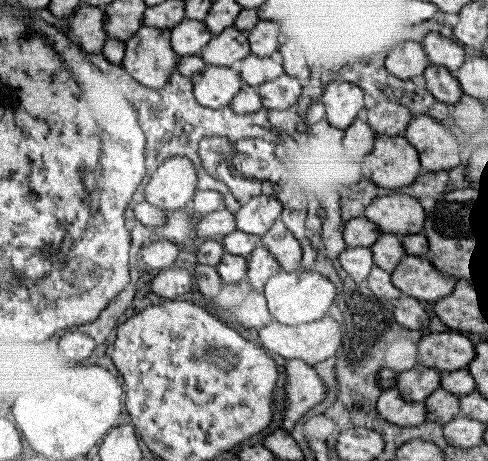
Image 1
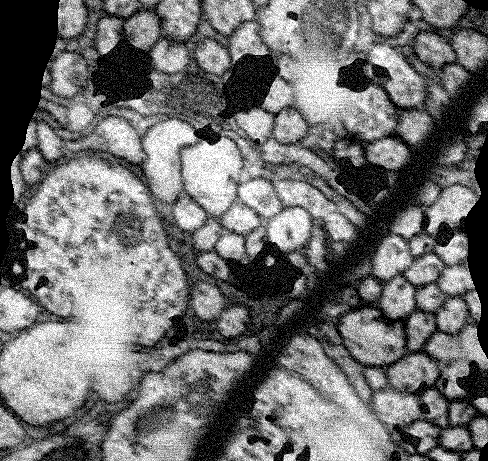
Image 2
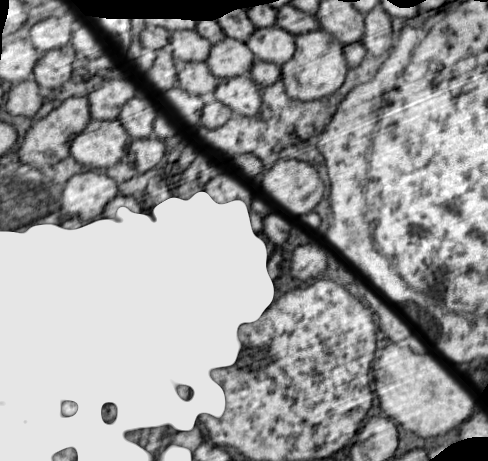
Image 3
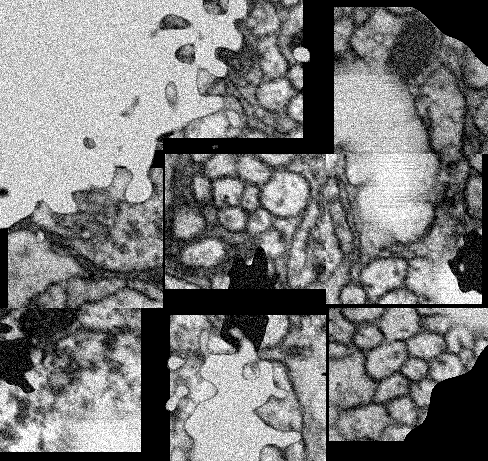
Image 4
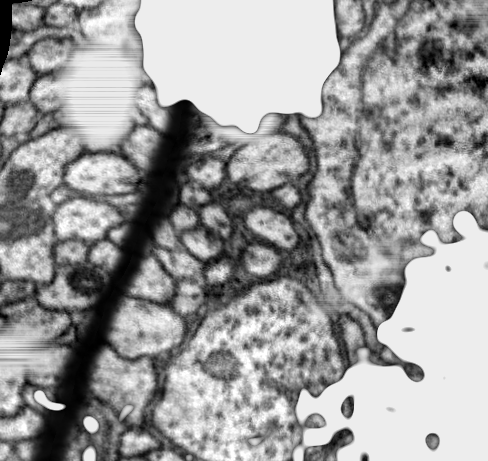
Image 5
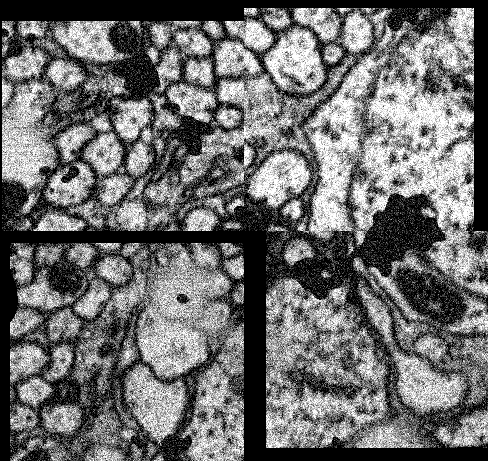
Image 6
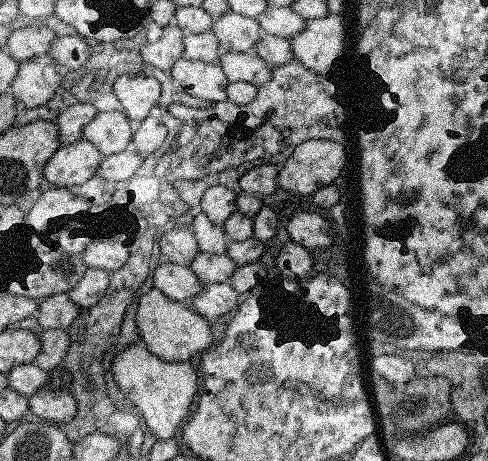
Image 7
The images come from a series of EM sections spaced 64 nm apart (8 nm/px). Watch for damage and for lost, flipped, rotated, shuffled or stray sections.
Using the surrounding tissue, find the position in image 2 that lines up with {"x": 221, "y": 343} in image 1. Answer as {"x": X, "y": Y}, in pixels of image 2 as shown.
{"x": 147, "y": 241}

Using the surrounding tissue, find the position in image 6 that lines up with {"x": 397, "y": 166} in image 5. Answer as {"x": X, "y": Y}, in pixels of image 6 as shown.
{"x": 397, "y": 180}

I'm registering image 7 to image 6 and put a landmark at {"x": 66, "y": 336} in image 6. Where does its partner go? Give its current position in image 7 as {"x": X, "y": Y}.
{"x": 64, "y": 323}

